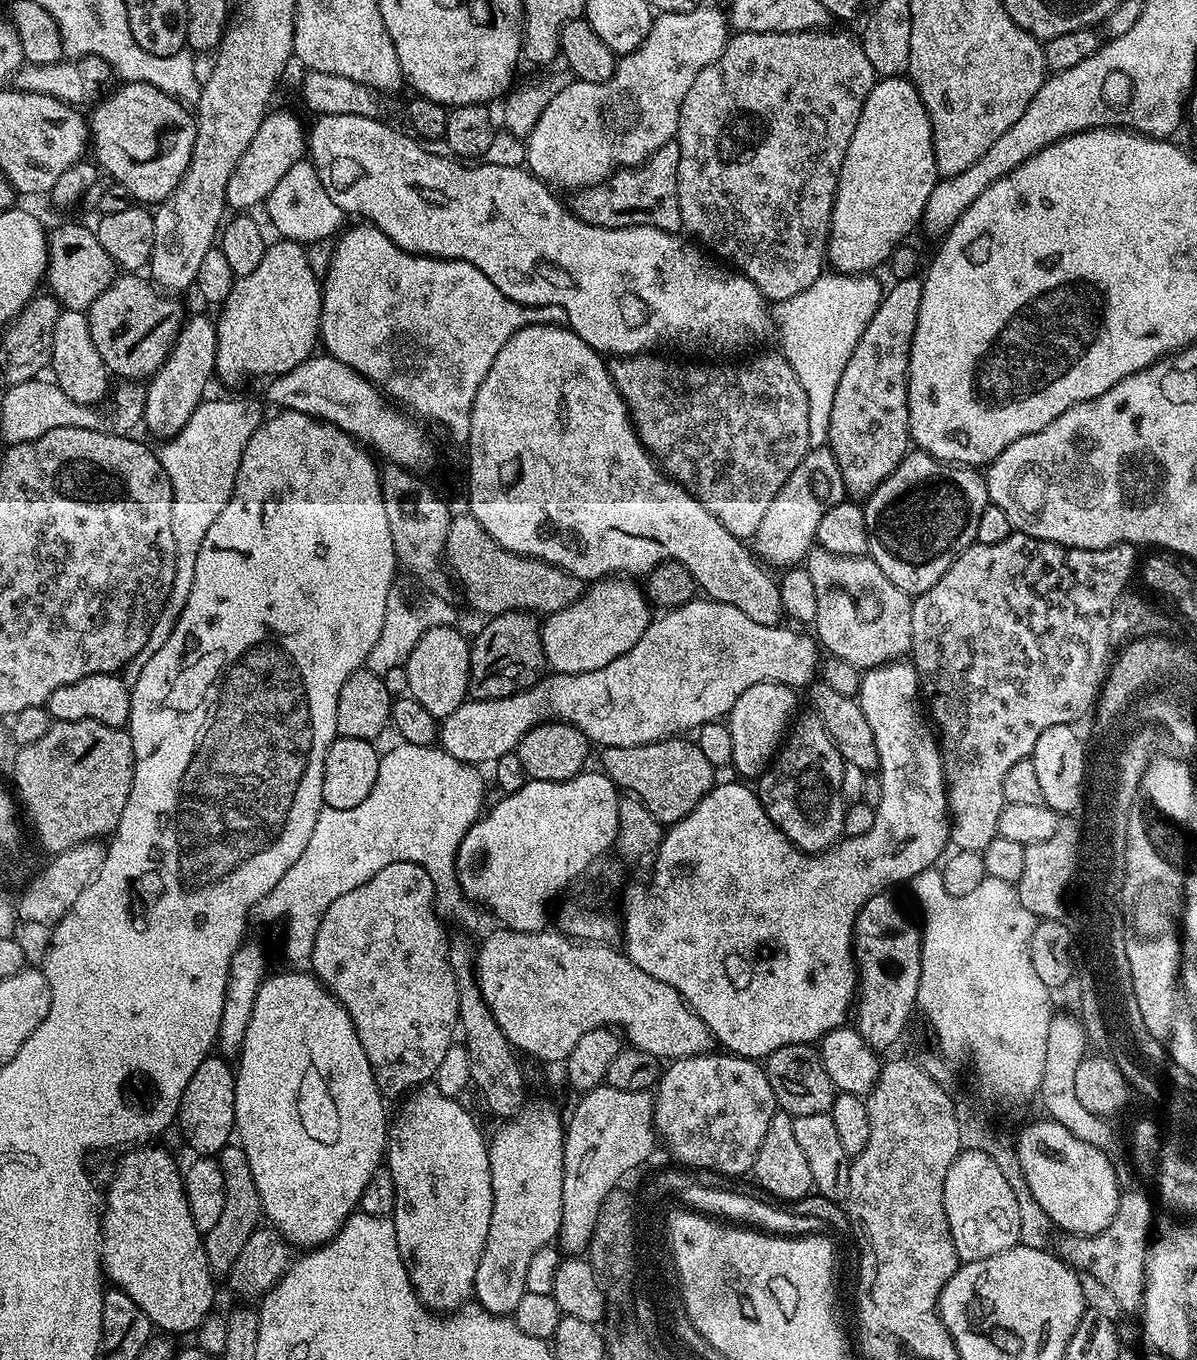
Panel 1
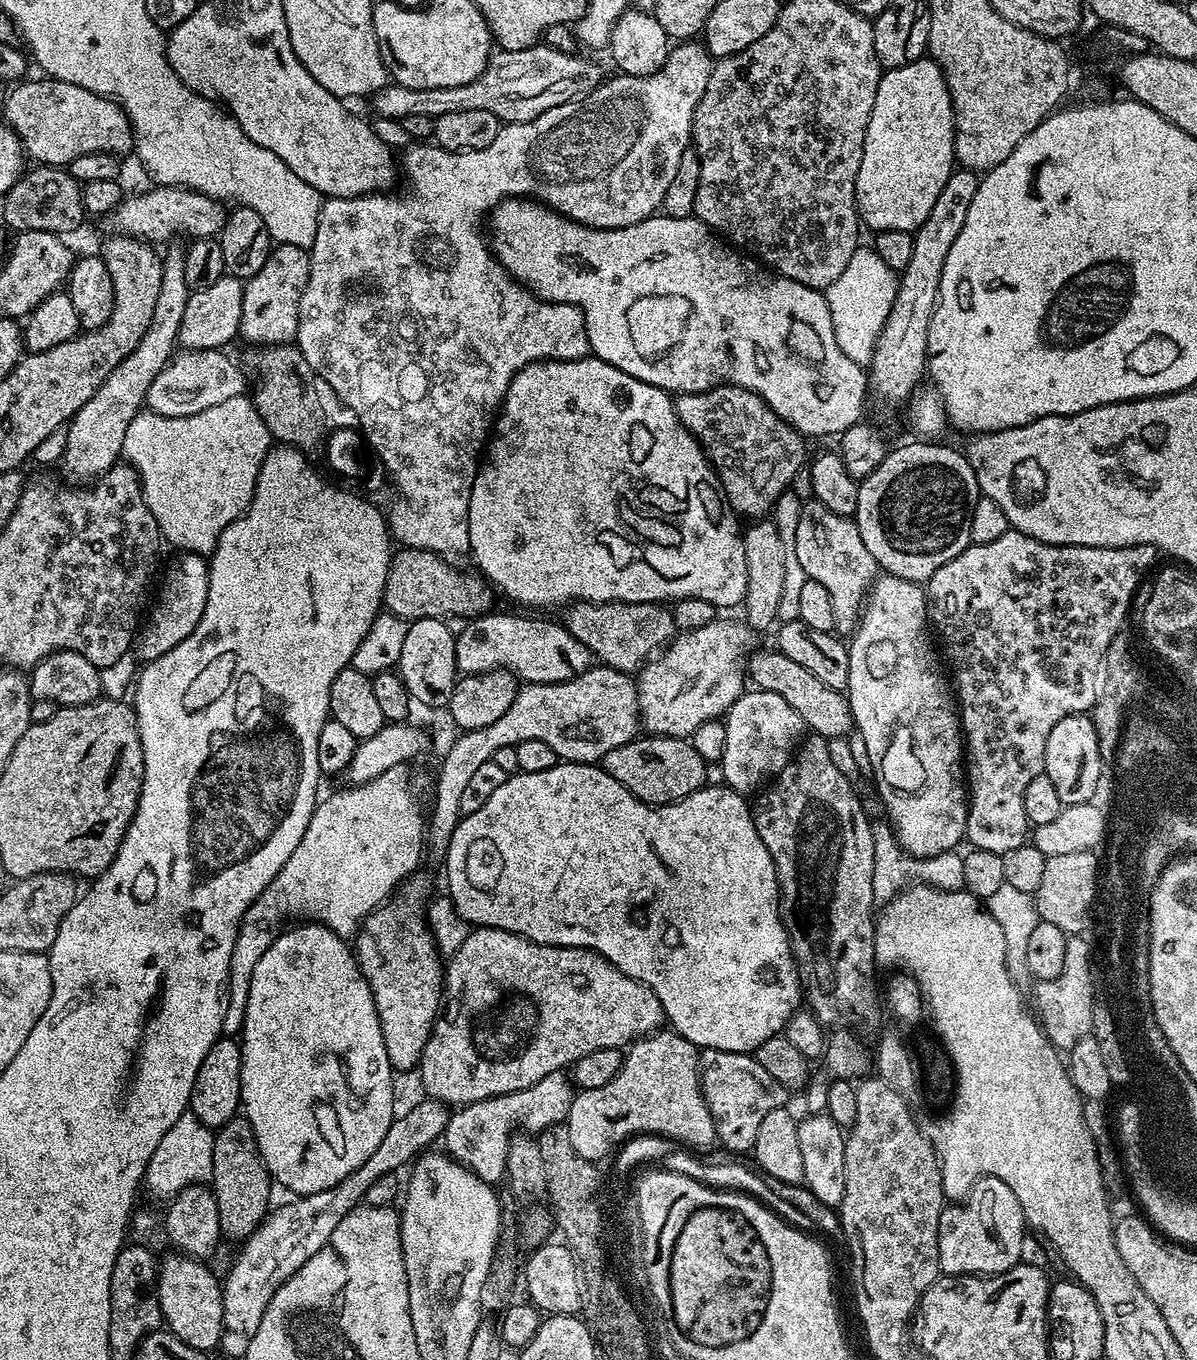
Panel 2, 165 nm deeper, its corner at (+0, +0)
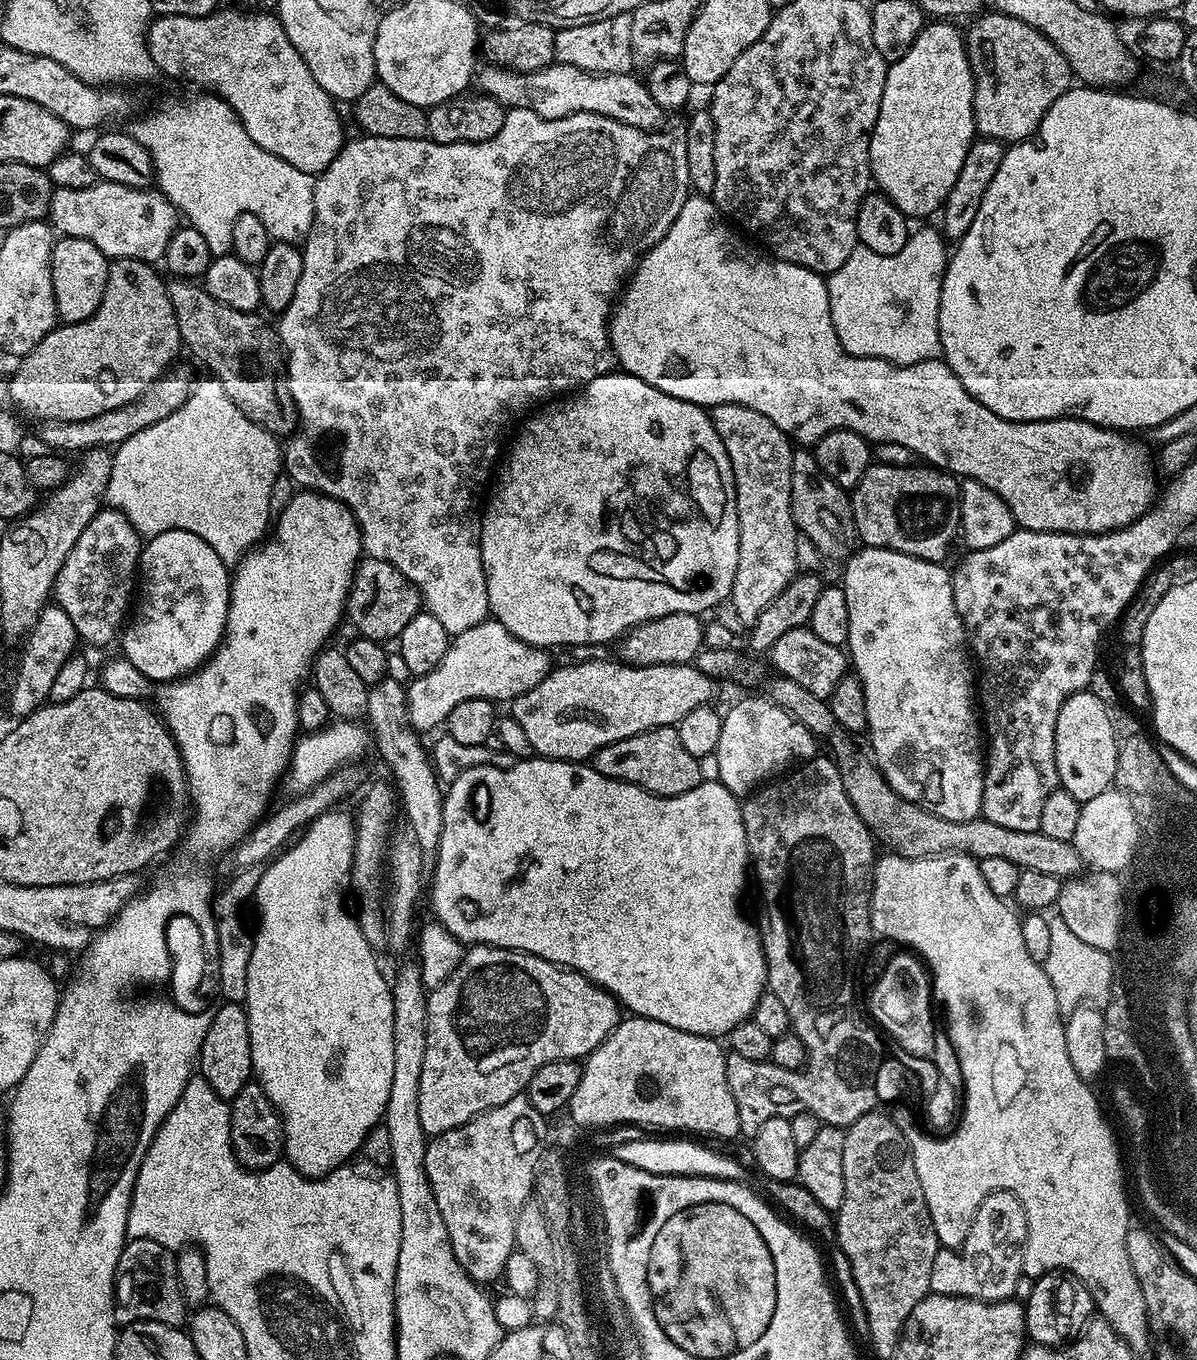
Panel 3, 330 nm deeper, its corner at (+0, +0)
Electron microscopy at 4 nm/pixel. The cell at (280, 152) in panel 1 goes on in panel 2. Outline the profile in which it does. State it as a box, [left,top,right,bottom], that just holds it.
[110,186,226,246]

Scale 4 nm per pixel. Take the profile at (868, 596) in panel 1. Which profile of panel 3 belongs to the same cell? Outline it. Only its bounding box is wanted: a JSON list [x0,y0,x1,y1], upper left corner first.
[790,450,858,561]

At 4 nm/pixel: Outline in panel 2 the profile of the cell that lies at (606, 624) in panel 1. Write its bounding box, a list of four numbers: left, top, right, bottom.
[456,610,594,683]

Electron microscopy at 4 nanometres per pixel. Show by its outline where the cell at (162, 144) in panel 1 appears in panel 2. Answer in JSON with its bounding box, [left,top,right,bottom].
[3,78,134,166]

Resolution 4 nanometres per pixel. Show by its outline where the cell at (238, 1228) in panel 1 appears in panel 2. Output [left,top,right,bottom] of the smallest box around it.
[210,1114,274,1242]

